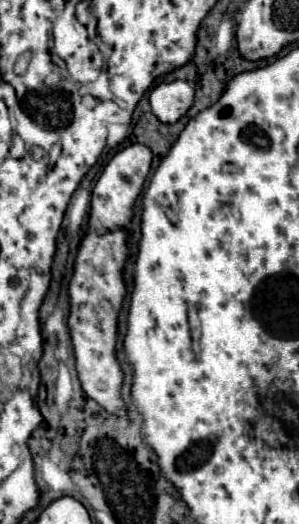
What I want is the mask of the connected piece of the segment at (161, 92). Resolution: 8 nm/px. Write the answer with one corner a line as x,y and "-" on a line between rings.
186,80
158,84
150,92
150,108
158,120
172,124
178,122
194,102
194,88

